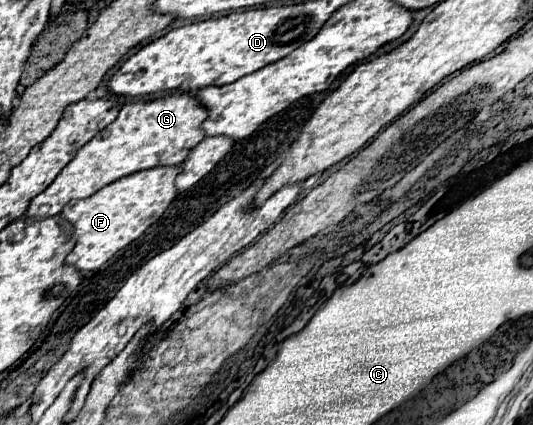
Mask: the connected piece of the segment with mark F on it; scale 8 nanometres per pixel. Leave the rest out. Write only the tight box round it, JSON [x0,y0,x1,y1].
[62,167,178,273]

